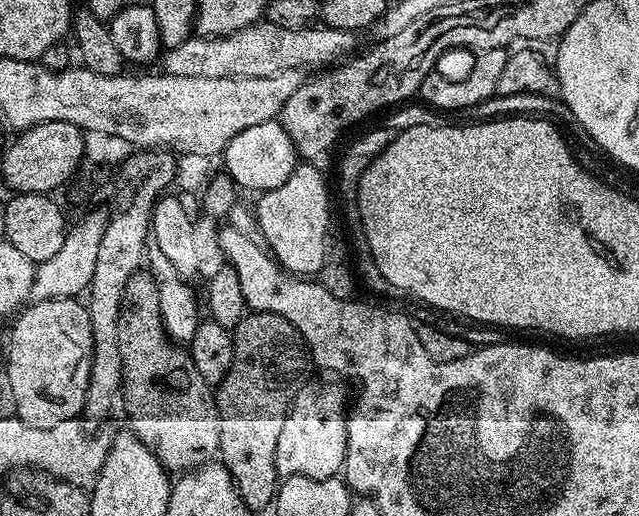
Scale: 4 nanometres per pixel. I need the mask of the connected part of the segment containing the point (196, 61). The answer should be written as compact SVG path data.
M263 20L235 33L224 34L221 38L191 36L188 40L184 40L184 44L176 44L176 48L166 50L161 55L160 63L162 62L161 69L172 76L205 78L270 76L278 72L307 68L308 65L331 65L347 57L356 48L354 47L356 38L357 35L353 31L333 29L330 26L290 29Z

